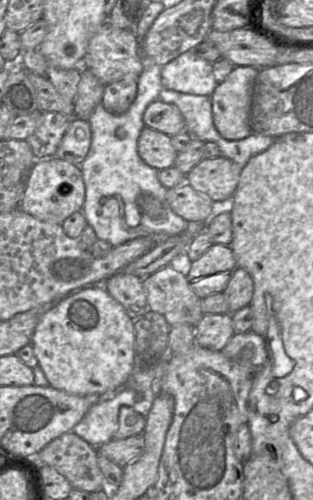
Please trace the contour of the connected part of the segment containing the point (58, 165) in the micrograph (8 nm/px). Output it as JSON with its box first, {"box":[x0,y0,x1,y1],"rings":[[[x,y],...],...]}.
{"box":[19,159,85,224],"rings":[[[63,159],[36,160],[27,179],[19,209],[45,222],[62,224],[75,212],[82,211],[85,201],[85,184],[80,166]]]}

